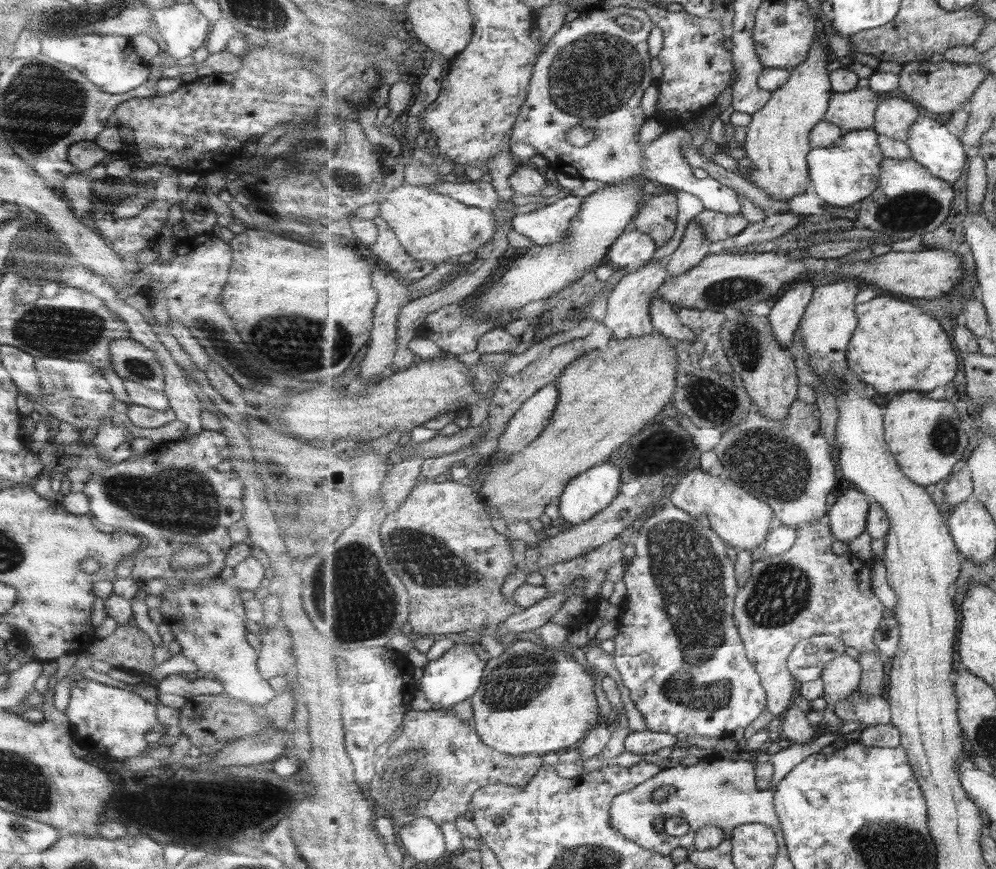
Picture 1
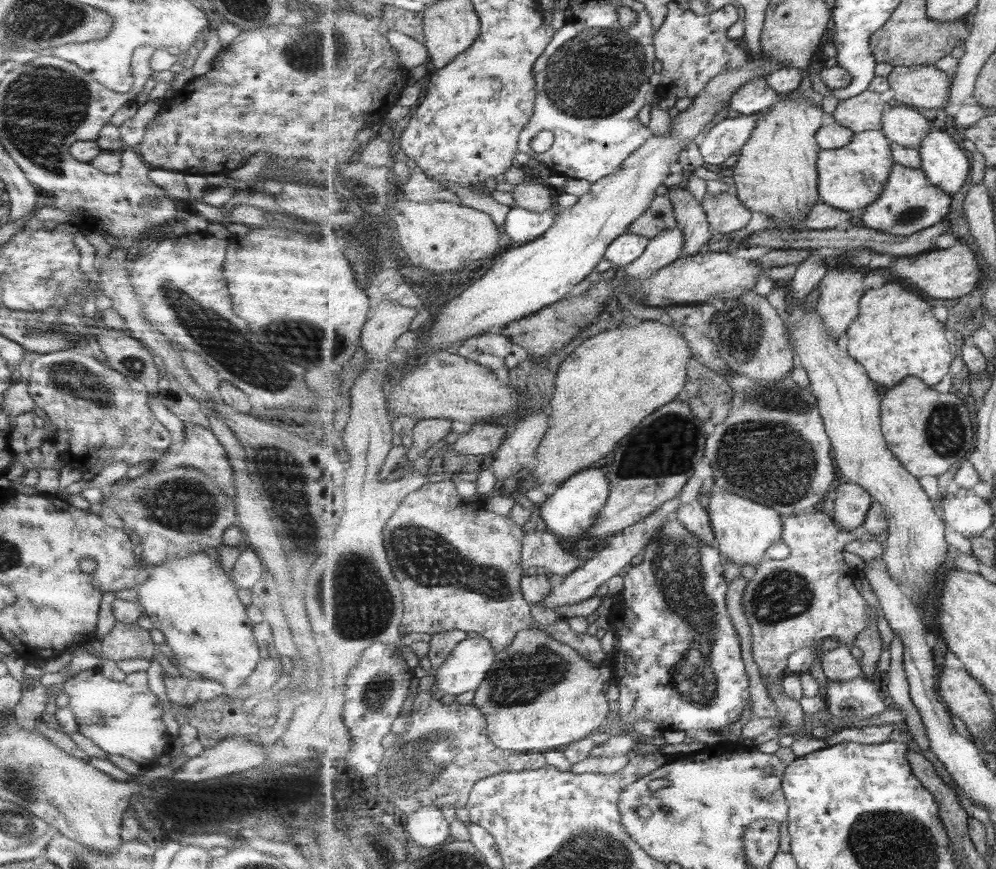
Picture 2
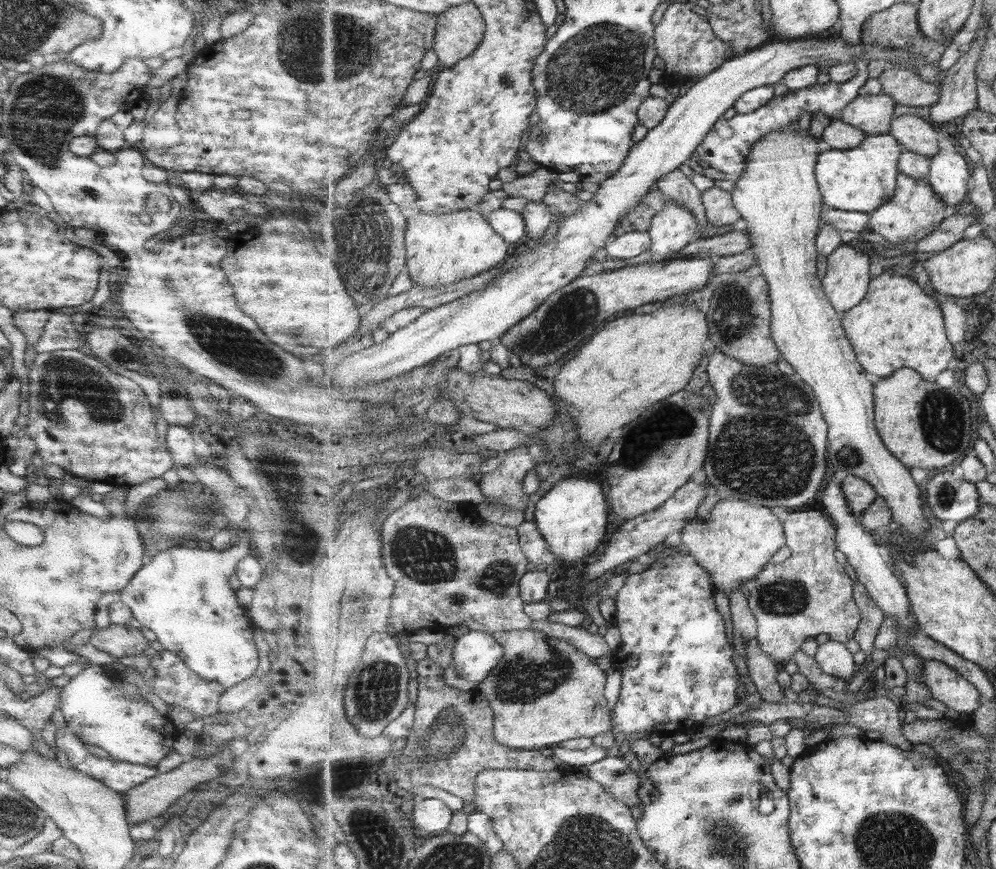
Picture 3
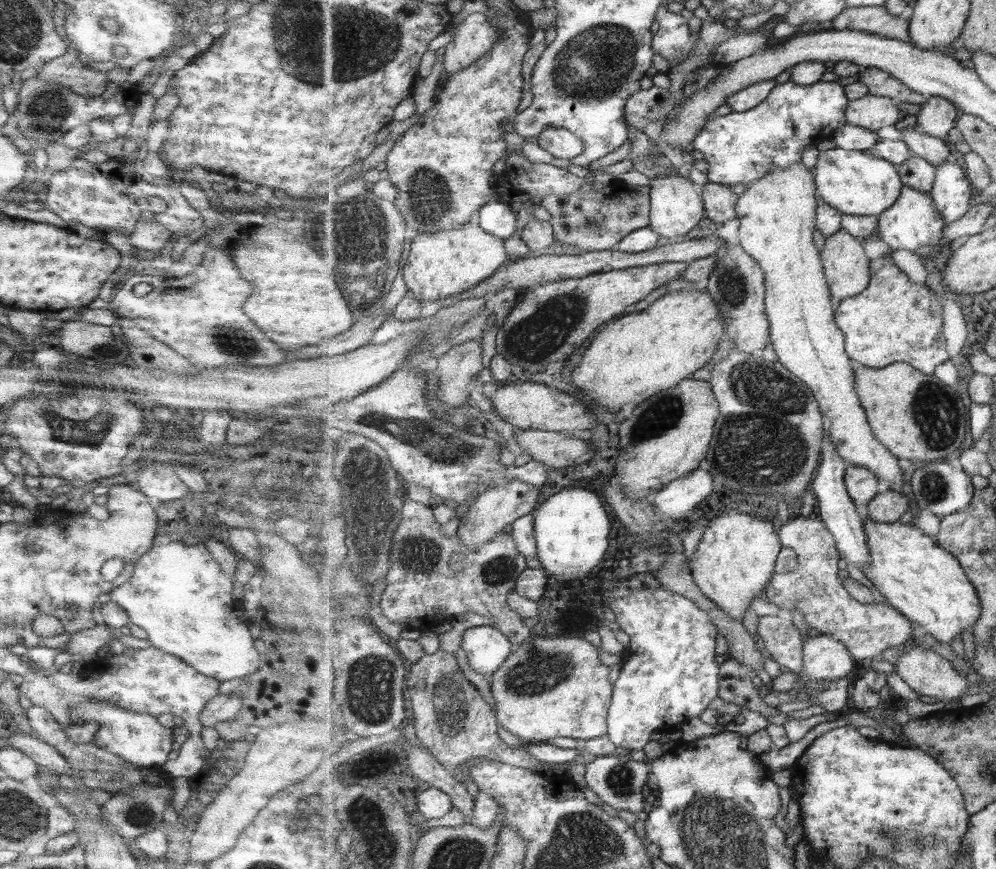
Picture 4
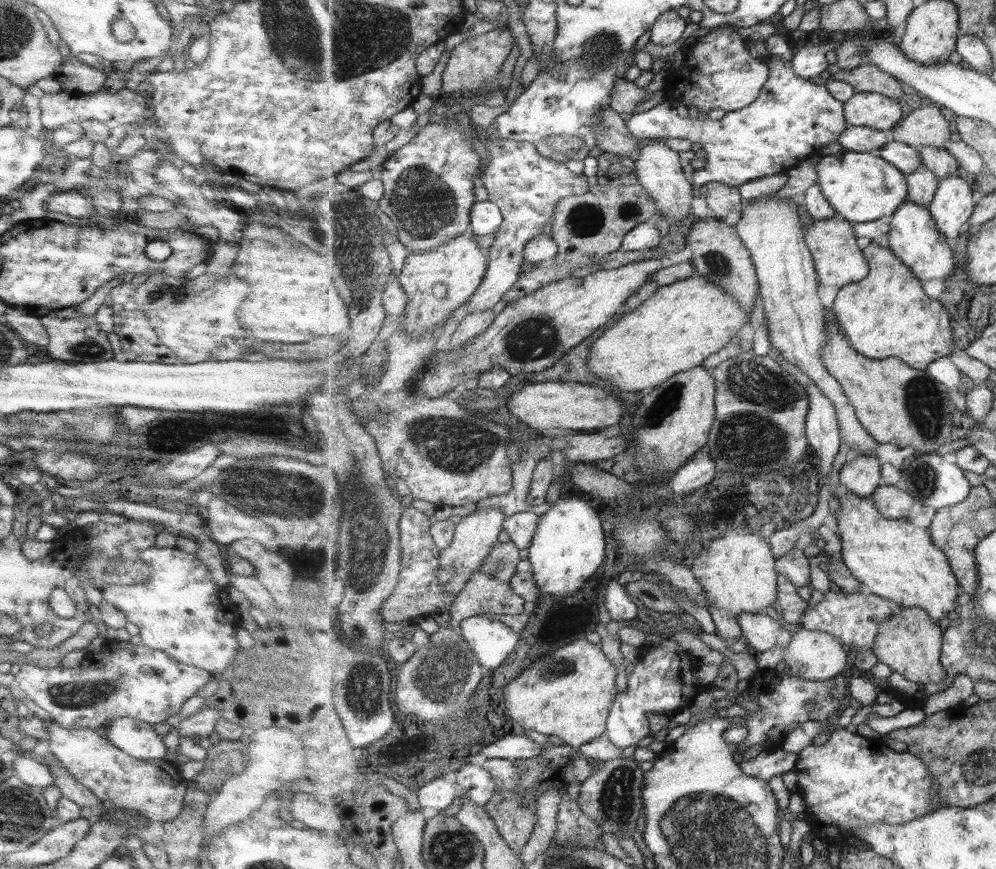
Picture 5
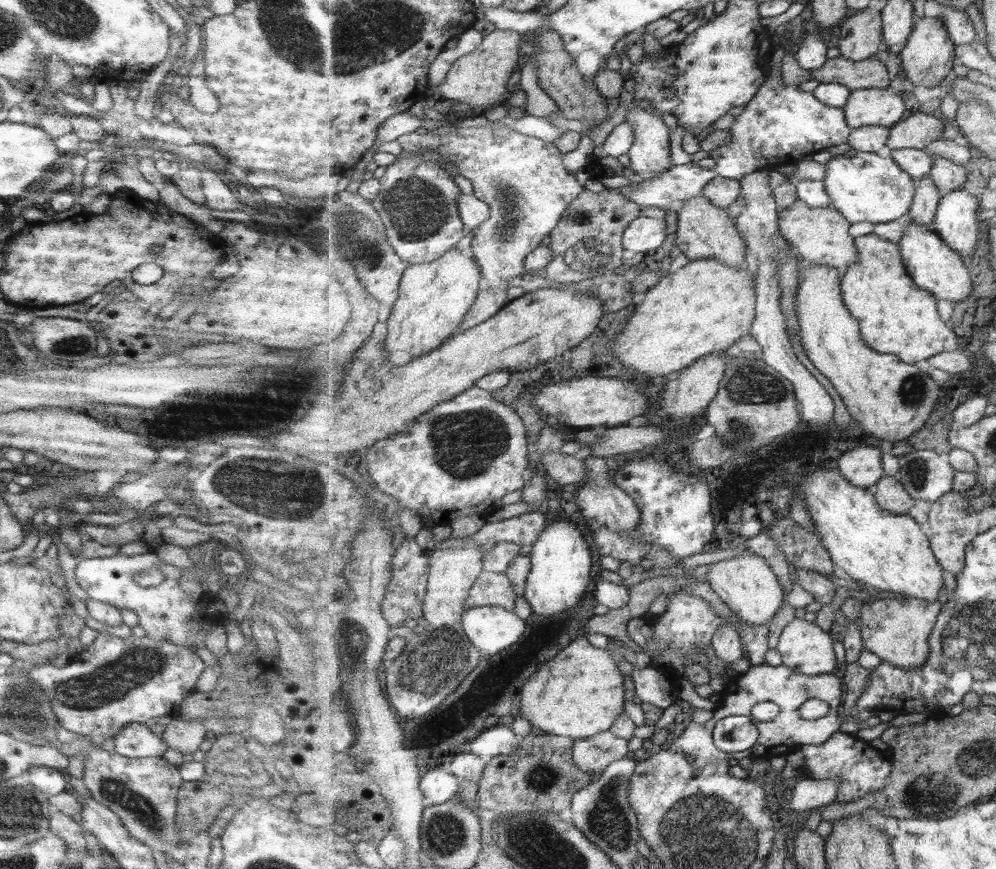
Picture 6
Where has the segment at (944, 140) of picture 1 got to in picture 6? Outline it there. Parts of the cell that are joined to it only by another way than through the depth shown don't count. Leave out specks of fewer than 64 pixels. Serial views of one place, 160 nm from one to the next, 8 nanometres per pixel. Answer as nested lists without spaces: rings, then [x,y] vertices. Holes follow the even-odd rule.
[[[960,188],[942,197],[933,229],[965,260],[975,254],[979,244],[980,200]]]

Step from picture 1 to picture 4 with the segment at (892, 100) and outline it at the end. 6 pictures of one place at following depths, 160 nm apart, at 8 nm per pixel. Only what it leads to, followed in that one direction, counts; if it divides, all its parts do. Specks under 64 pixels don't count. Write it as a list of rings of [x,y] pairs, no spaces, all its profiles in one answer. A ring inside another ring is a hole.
[[[916,127],[903,131],[902,139],[915,155],[928,160],[933,166],[941,166],[951,156],[950,144],[945,139],[929,136]]]

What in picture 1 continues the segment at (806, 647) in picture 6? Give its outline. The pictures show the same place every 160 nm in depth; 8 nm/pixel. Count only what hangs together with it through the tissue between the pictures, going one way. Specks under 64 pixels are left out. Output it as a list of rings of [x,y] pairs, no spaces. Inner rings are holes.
[[[846,653],[829,661],[822,672],[825,684],[823,698],[827,704],[834,707],[840,700],[857,692],[861,686],[862,674],[862,664]]]

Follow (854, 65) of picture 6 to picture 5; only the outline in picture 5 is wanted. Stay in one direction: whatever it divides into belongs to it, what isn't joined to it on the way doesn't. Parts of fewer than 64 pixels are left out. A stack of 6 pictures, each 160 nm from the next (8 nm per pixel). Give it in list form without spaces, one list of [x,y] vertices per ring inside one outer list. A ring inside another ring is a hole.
[[[835,63],[829,66],[828,72],[833,79],[852,84],[859,93],[876,92],[889,95],[894,99],[905,94],[901,81],[897,77],[893,77],[889,72],[873,64],[868,63],[853,70],[845,70]]]

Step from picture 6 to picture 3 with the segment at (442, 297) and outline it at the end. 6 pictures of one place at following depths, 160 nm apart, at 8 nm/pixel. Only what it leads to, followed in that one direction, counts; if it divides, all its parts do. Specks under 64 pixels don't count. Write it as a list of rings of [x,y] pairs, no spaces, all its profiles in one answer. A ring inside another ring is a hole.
[[[414,205],[402,207],[401,212],[407,218],[407,273],[414,284],[431,288],[456,284],[495,269],[510,256],[510,242],[496,232],[483,210],[427,214]]]

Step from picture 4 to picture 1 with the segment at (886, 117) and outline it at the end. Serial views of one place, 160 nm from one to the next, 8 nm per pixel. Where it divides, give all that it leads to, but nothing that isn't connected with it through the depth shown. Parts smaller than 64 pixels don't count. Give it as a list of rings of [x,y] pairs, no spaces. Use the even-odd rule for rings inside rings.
[[[869,87],[857,88],[847,93],[833,92],[824,120],[844,128],[845,132],[873,129],[882,99]]]

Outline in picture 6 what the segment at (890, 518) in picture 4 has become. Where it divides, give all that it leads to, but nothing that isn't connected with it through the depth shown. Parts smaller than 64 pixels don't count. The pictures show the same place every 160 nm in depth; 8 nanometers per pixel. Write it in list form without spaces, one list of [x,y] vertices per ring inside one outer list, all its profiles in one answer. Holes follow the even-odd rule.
[[[884,477],[868,491],[876,495],[877,502],[885,507],[885,510],[895,514],[909,514],[909,510],[915,506],[915,499],[896,477]]]

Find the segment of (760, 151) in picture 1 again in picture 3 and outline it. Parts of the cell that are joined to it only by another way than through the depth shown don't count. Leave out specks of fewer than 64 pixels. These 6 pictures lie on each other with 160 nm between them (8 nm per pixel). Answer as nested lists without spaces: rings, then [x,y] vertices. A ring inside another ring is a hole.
[[[805,122],[785,130],[774,130],[753,145],[748,156],[748,168],[744,176],[736,180],[732,192],[735,209],[747,222],[747,231],[752,242],[752,250],[758,258],[758,266],[768,280],[772,302],[772,337],[781,351],[782,358],[809,386],[813,387],[817,402],[820,403],[825,421],[828,423],[828,460],[831,468],[838,473],[863,478],[876,488],[894,514],[894,521],[901,531],[906,531],[911,539],[907,546],[923,548],[923,534],[929,522],[923,516],[923,492],[913,479],[912,471],[897,458],[881,439],[876,426],[875,379],[858,361],[853,343],[849,340],[842,325],[843,314],[830,301],[822,280],[817,276],[817,235],[822,226],[824,198],[816,177],[818,156],[823,149],[822,141],[815,139],[808,131]]]

